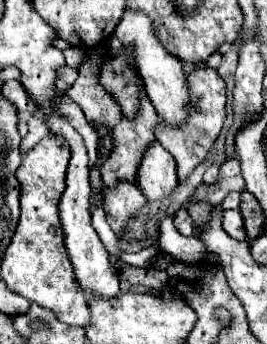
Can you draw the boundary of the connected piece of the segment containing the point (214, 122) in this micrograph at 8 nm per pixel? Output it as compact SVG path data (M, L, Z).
M209 66L197 68L191 74L187 74L187 82L191 92L191 112L187 124L183 128L169 128L167 124L159 122L159 126L155 128L155 138L167 152L171 152L171 156L177 162L177 176L181 182L185 182L191 176L191 172L207 158L215 140L221 134L225 120L225 82L217 74L217 70Z

